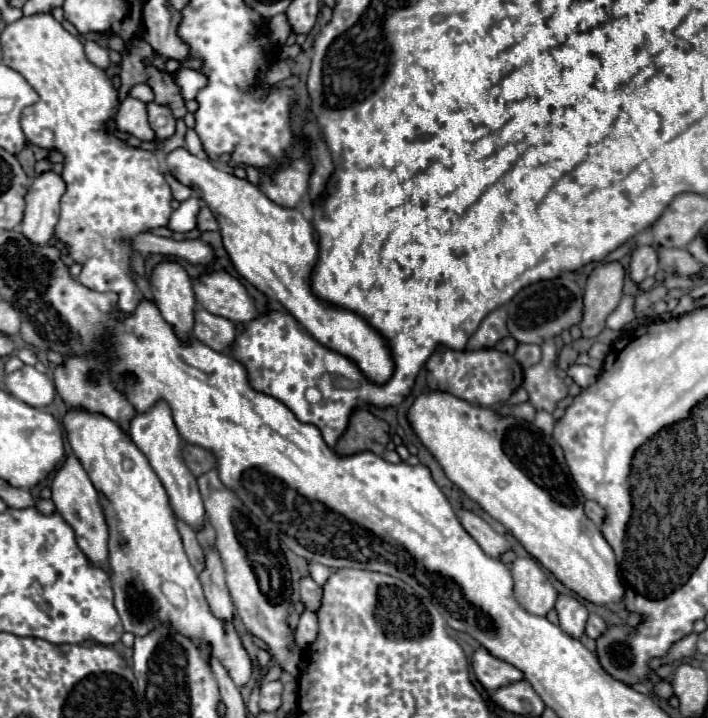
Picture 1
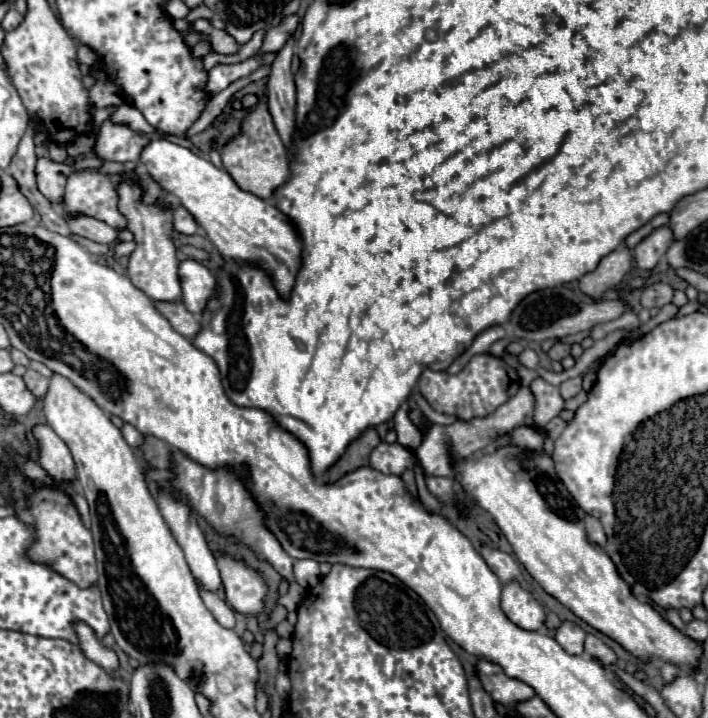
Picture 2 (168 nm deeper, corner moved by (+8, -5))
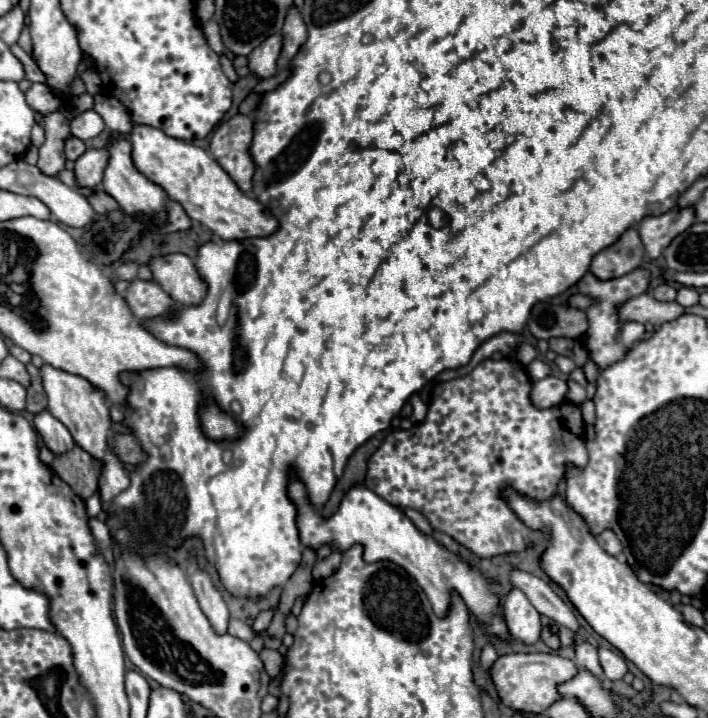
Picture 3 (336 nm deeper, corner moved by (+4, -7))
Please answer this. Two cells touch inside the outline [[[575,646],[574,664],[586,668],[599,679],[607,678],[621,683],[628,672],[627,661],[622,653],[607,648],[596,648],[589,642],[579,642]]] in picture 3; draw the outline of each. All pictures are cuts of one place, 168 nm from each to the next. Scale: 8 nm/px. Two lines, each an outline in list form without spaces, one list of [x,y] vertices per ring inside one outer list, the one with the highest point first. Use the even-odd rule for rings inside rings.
[[[579,642],[575,646],[575,660],[574,664],[578,668],[586,668],[592,672],[599,679],[603,679],[602,668],[600,668],[598,658],[598,648],[589,644],[589,642]]]
[[[598,648],[598,658],[603,677],[621,683],[628,672],[627,661],[622,653],[607,648]]]

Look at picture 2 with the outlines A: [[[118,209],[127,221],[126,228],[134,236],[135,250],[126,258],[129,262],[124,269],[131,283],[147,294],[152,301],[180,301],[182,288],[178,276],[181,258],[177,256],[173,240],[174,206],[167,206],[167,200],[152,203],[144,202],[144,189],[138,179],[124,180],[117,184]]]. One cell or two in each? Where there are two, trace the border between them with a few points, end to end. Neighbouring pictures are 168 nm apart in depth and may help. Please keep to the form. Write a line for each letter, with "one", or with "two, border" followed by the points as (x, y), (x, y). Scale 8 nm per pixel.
A: one

